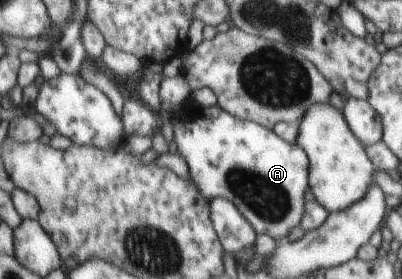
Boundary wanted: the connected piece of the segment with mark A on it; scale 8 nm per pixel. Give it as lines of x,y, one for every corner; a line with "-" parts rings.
185,100
178,113
170,120
172,139
176,152
184,157
189,178
207,198
225,197
231,201
239,213
253,227
255,235
269,235
279,242
287,238
287,233
302,219
303,195
307,191
309,160
306,152
294,143
287,143
277,137
270,128
261,127
252,121
235,119
230,112
223,111
217,104
202,107
194,101

